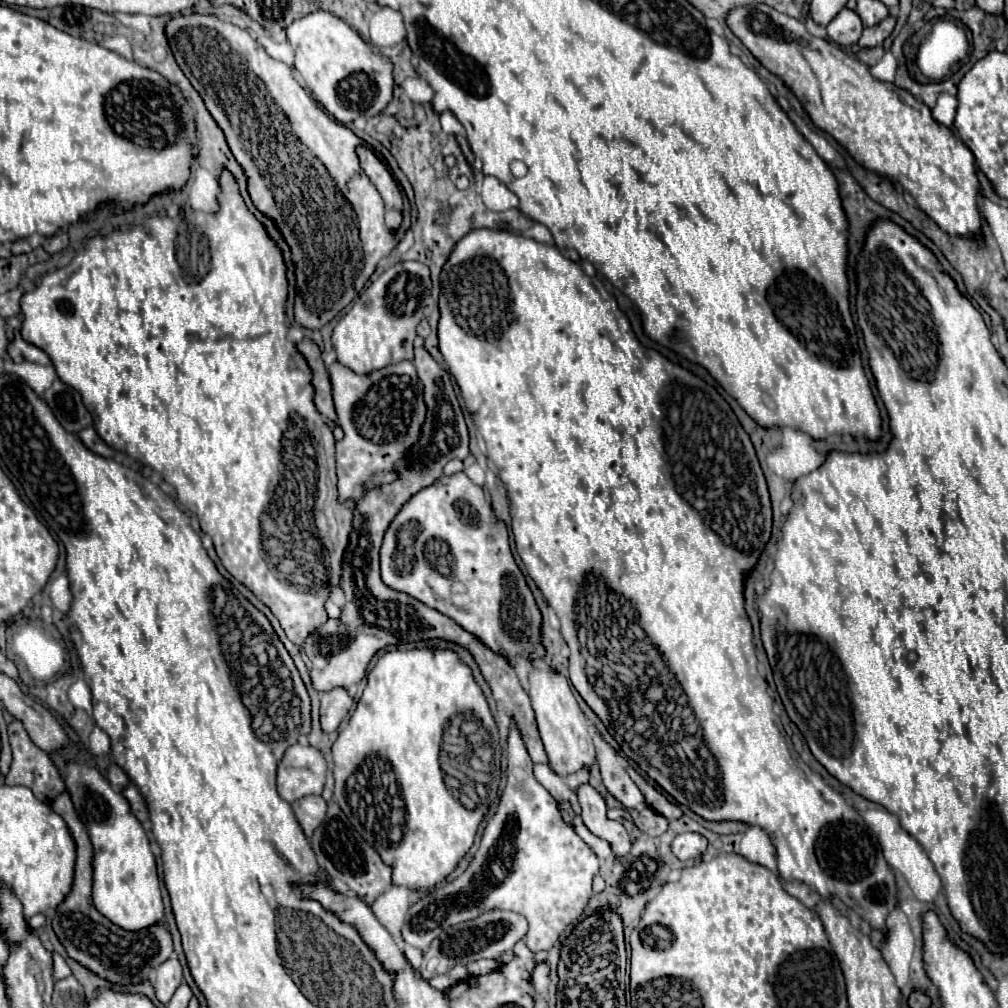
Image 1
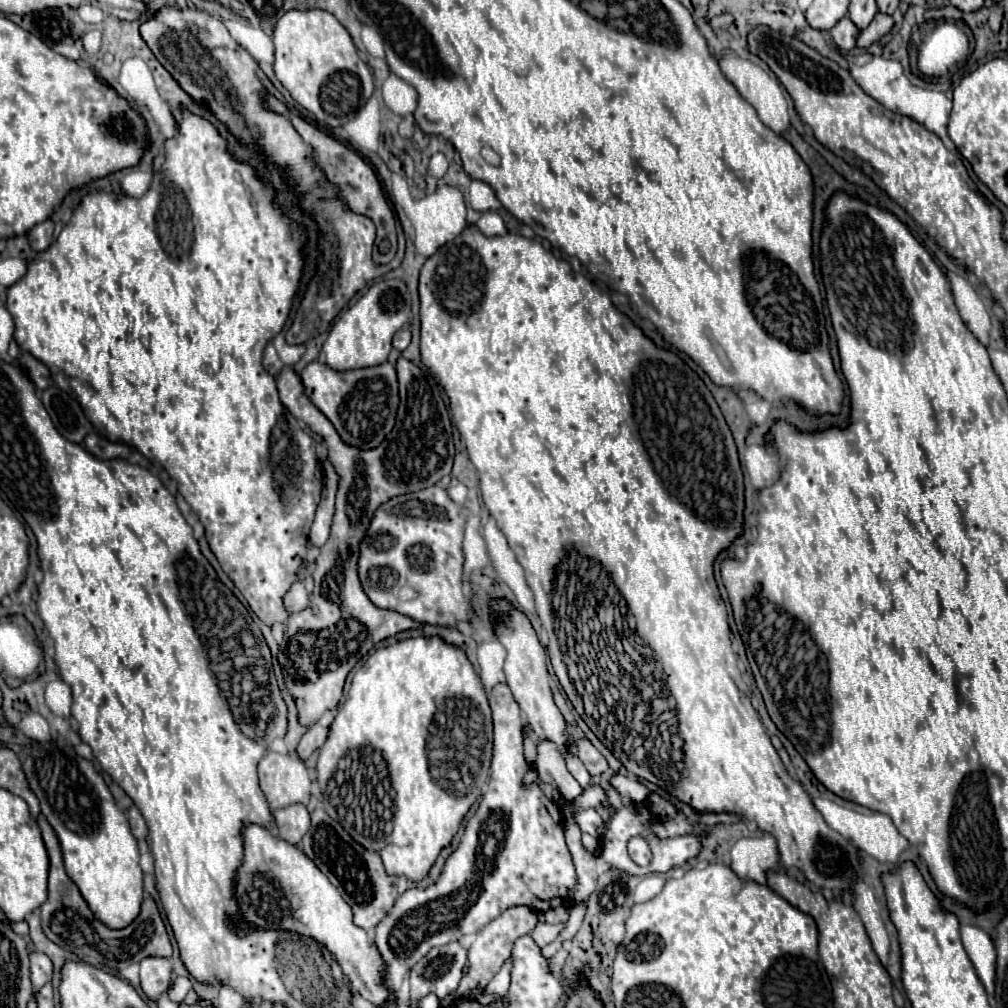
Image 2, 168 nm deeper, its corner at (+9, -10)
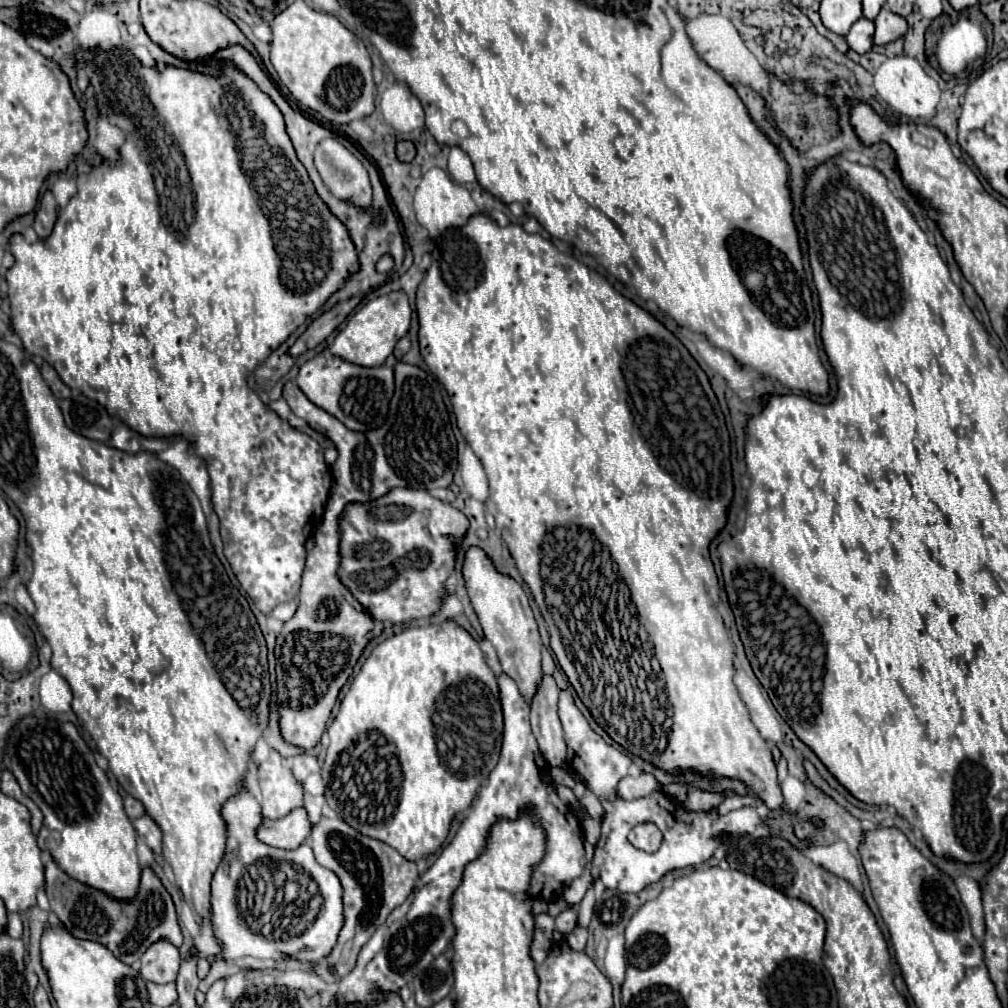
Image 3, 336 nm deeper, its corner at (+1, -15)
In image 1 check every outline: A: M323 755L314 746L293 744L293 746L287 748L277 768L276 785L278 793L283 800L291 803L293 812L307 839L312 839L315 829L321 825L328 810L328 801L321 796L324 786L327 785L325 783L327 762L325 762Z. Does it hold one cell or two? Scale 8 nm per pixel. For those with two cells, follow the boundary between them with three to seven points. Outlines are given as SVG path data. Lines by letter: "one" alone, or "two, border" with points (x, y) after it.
A: two, border (320, 795), (304, 795), (295, 799), (292, 803)

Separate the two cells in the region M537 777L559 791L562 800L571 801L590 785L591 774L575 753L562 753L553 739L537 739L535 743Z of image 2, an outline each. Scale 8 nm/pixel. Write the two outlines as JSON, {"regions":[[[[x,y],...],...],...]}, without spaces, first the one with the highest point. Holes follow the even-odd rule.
{"regions":[[[[537,739],[535,753],[533,768],[537,770],[537,777],[559,791],[562,800],[571,801],[582,793],[580,784],[568,771],[565,754],[558,743],[553,739]]],[[[570,752],[568,755],[565,755],[565,761],[568,767],[570,774],[578,781],[582,789],[590,785],[591,774],[588,773],[588,770],[584,767],[582,761],[578,756],[575,756],[575,753]]]]}

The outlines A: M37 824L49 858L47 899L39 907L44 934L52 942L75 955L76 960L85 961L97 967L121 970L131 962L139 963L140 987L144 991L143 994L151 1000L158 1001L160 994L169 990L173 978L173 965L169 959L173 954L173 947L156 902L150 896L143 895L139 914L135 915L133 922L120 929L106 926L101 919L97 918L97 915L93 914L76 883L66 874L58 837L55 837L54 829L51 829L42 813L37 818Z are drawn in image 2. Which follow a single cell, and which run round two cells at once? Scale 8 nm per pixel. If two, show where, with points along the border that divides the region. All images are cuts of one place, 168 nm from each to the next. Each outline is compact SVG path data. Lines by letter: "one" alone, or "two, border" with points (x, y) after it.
A: two, border (168, 958), (151, 954), (138, 962)

